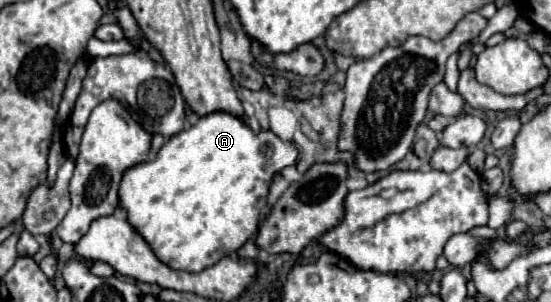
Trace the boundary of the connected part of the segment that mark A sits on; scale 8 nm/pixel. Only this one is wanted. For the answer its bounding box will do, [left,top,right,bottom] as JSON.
[120,112,298,272]

